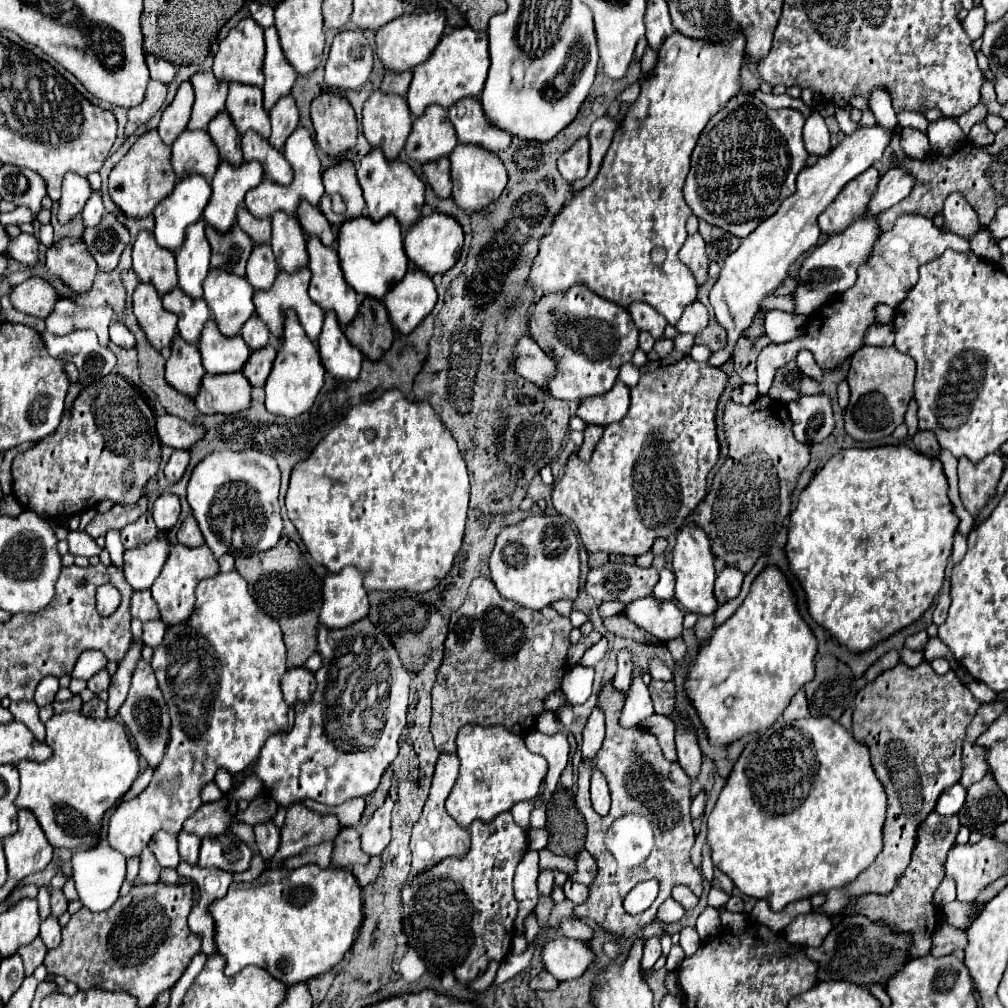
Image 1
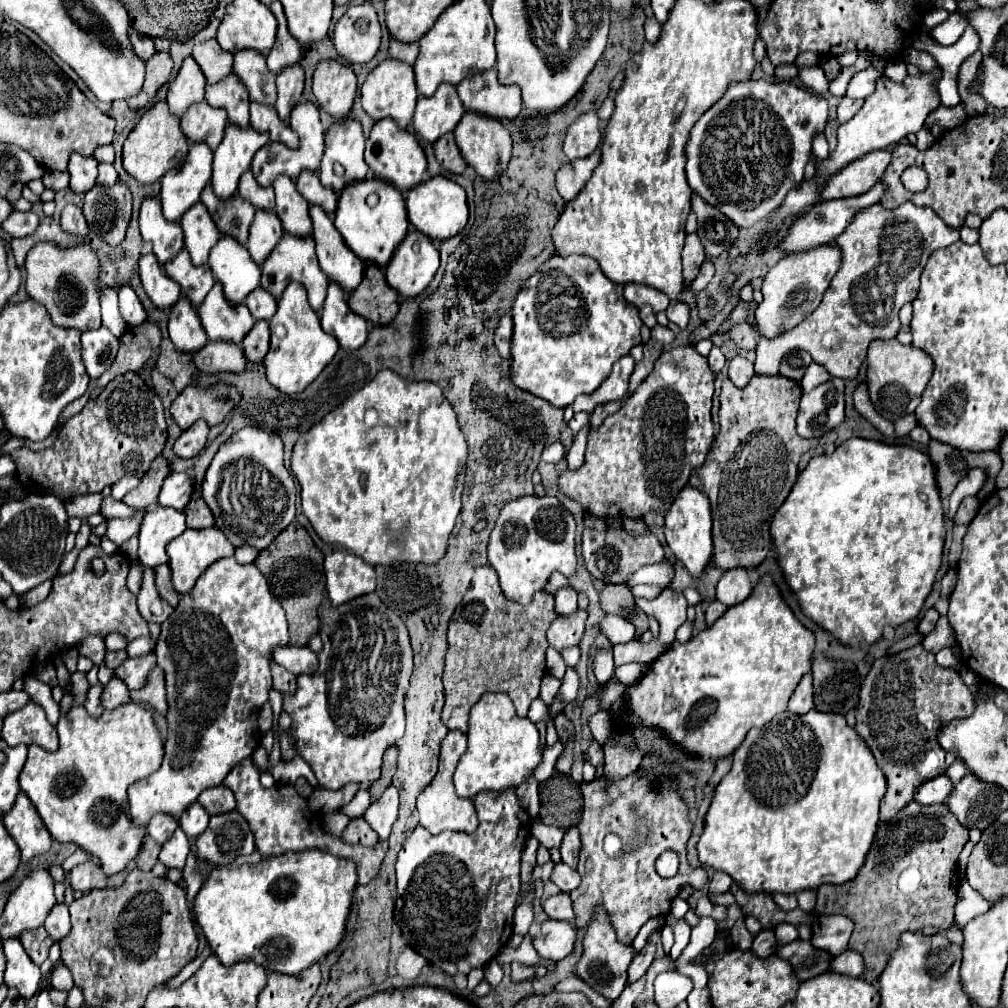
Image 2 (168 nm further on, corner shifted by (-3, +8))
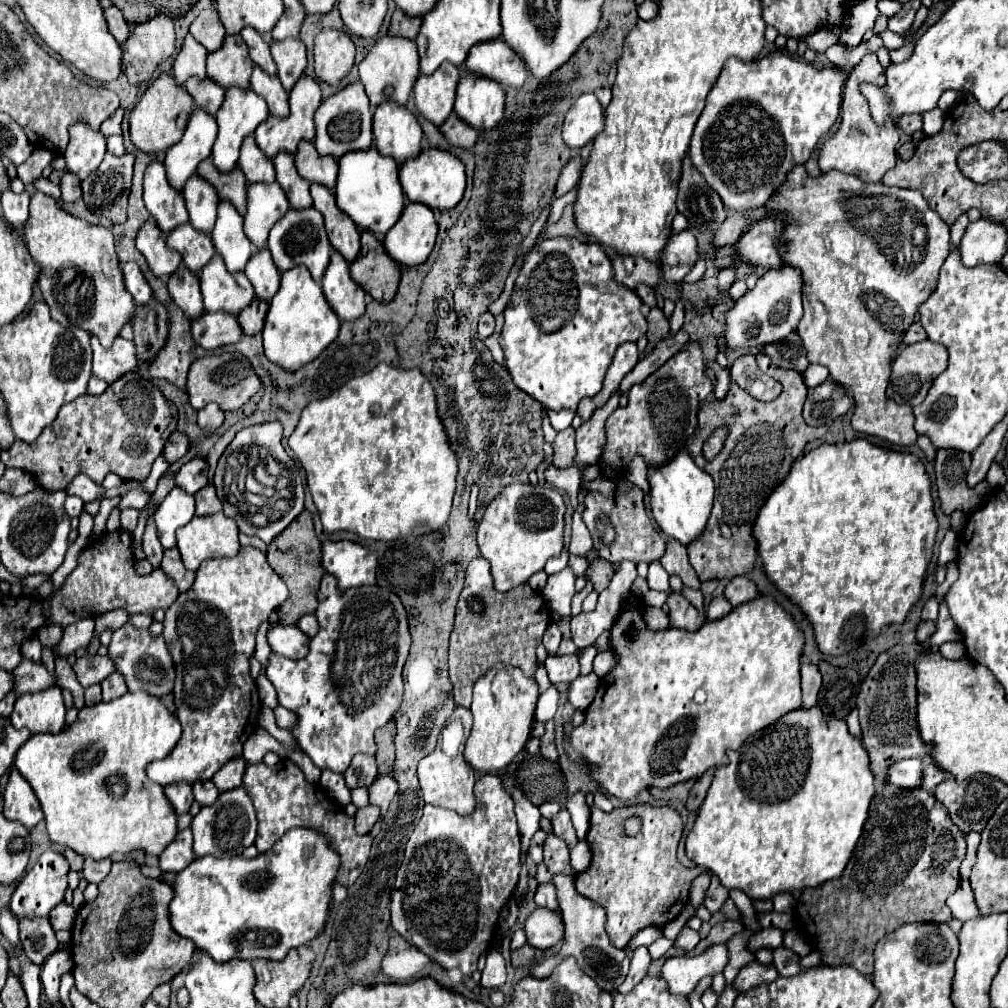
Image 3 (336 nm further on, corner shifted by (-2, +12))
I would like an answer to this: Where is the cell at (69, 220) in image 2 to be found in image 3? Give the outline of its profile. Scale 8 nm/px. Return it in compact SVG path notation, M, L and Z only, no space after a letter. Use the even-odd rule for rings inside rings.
M68 170L60 178L60 190L62 190L62 202L64 204L70 204L70 202L76 202L78 198L82 198L80 180L72 172L68 172Z

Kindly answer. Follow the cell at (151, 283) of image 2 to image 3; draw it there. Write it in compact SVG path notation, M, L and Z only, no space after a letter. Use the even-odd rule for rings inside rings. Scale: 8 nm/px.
M146 220L140 226L136 236L136 248L146 256L152 272L160 278L170 276L182 262L182 256L166 246L166 236L154 220Z

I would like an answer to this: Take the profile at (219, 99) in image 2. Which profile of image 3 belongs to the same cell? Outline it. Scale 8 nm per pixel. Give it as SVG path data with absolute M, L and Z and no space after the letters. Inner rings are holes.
M226 34L222 46L208 54L208 76L218 80L222 88L242 86L248 88L254 62L248 56L248 46L240 34Z

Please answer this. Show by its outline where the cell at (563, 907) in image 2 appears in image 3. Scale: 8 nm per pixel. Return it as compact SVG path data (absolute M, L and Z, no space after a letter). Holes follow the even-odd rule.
M538 884L536 888L536 894L534 894L534 902L536 906L542 906L542 908L548 908L548 910L556 910L558 908L558 902L556 902L556 888L554 884Z

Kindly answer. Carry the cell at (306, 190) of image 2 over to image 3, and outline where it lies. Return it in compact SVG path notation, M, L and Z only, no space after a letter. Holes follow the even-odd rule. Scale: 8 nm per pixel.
M302 140L294 154L298 174L310 182L334 188L338 176L338 160L334 156L320 156L314 142Z

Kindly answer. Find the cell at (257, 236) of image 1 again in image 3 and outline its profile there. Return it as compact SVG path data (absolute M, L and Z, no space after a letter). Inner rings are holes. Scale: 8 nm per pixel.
M252 134L246 136L242 142L238 166L246 174L248 182L274 182L276 180L272 158L266 156L266 152L260 152Z

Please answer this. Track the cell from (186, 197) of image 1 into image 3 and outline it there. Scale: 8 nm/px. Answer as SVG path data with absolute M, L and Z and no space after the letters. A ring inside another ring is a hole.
M194 108L186 132L178 144L168 148L164 164L168 180L174 188L182 190L186 180L196 174L198 164L210 156L212 144L216 140L216 120L210 112Z

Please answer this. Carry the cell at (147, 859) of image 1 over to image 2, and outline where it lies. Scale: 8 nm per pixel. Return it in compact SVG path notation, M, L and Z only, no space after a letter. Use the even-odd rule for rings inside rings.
M155 816L155 820L151 820L151 824L147 826L147 834L161 846L171 832L175 832L175 828L179 826L177 820L171 820L169 816Z

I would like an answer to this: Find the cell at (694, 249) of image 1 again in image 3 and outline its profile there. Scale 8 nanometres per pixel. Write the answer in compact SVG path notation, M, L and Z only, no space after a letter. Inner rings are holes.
M690 230L672 234L660 256L660 272L666 282L680 282L698 260L698 244Z

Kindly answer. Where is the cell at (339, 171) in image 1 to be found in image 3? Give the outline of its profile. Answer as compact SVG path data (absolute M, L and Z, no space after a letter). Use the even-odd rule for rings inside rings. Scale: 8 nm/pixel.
M362 82L348 84L334 96L322 100L314 114L316 138L314 144L322 156L344 156L350 150L366 150L372 146L372 110L370 100L362 88Z

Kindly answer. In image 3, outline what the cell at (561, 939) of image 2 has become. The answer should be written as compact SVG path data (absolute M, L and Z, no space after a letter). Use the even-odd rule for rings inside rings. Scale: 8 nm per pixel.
M536 908L528 914L524 932L530 946L540 950L552 948L554 944L562 942L562 918L554 910Z

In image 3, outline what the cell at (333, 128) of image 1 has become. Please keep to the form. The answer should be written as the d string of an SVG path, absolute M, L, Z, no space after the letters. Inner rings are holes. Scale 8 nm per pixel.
M324 28L314 38L316 76L326 84L338 84L354 64L354 42L346 30Z

